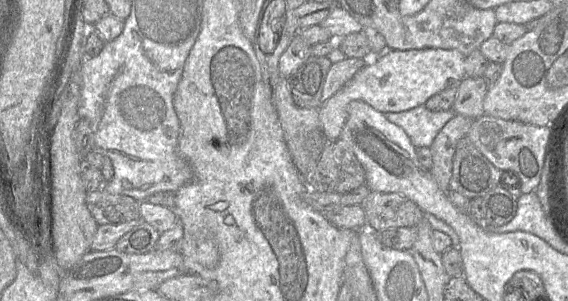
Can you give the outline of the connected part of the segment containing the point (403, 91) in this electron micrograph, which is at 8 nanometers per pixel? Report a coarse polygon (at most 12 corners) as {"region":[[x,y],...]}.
{"region":[[455,49],[373,56],[318,108],[327,141],[351,101],[408,111],[466,77]]}

